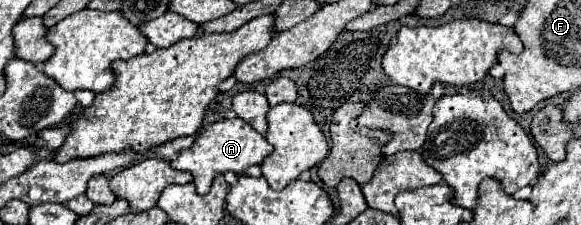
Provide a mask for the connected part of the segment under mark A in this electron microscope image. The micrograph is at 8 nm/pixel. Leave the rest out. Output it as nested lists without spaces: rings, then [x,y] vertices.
[[[236,117],[236,119],[224,119],[224,121],[216,121],[212,125],[204,125],[196,135],[194,145],[186,151],[180,151],[178,157],[174,161],[170,161],[170,167],[192,173],[192,177],[194,177],[192,183],[196,185],[196,193],[206,195],[210,191],[212,179],[216,175],[226,173],[226,171],[242,173],[250,165],[260,165],[264,161],[264,157],[270,153],[272,153],[272,145],[260,133],[256,133],[246,121]]]

